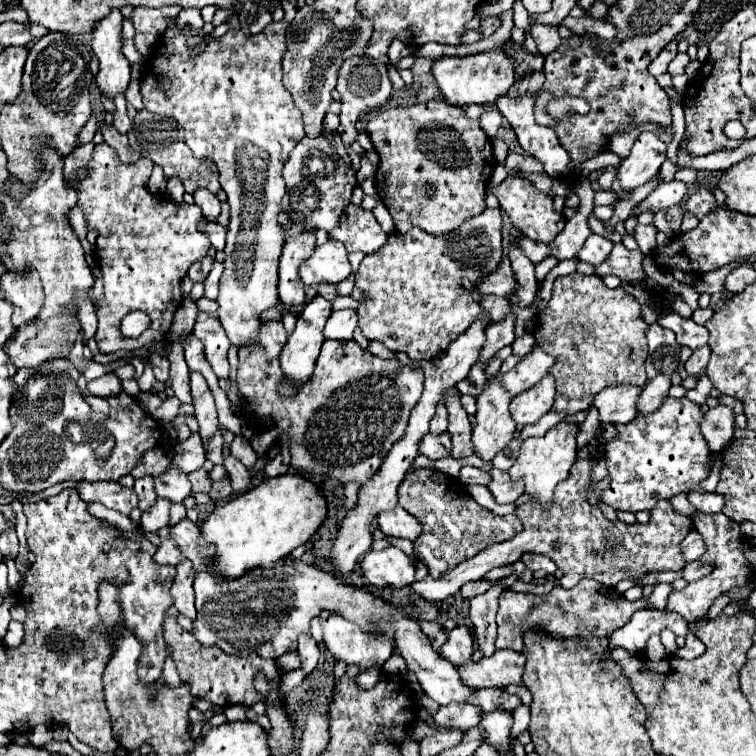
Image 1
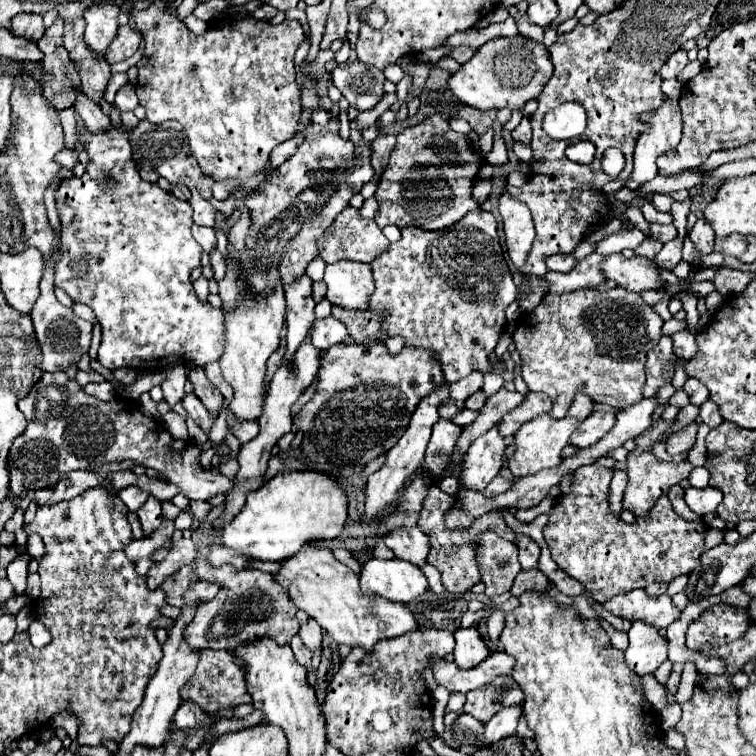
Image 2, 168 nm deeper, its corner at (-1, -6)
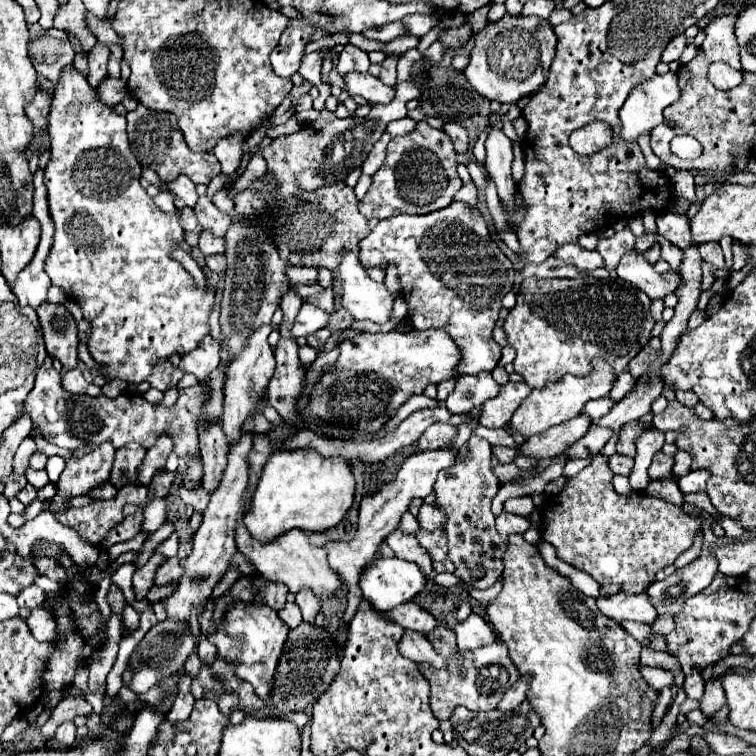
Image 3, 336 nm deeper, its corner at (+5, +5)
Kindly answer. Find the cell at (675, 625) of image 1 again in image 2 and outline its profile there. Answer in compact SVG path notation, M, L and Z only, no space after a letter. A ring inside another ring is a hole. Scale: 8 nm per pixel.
M725 603L711 605L701 617L691 621L687 629L687 647L699 651L703 643L723 645L739 639L751 625L745 609L731 607Z

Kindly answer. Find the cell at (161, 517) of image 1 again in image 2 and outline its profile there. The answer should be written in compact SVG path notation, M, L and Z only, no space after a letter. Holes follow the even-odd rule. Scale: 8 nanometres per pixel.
M163 519L163 523L159 525L159 529L155 529L151 535L147 535L143 539L137 539L135 543L131 543L131 547L127 547L127 557L133 559L133 561L139 561L141 557L151 555L155 549L163 547L163 543L167 539L171 539L173 529L175 529L175 521Z

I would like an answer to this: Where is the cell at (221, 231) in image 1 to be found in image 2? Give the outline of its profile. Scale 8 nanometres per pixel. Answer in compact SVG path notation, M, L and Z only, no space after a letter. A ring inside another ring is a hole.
M193 225L193 237L197 239L197 243L201 243L201 247L203 247L207 253L213 253L213 249L217 247L217 237L215 237L215 231L213 231L213 229Z

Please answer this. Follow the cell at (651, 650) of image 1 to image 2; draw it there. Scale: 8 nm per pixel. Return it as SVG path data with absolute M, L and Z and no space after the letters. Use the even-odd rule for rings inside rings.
M655 675L643 677L643 695L651 703L651 707L657 711L661 711L663 707L667 706L667 689L665 689L665 685L661 685L655 679Z

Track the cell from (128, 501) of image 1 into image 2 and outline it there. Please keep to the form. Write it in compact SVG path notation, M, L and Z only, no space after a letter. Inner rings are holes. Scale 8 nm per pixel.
M127 487L127 489L121 489L121 491L117 493L117 497L127 505L129 511L139 511L139 509L143 507L143 503L147 501L149 493L143 493L143 491L137 489L137 487Z

